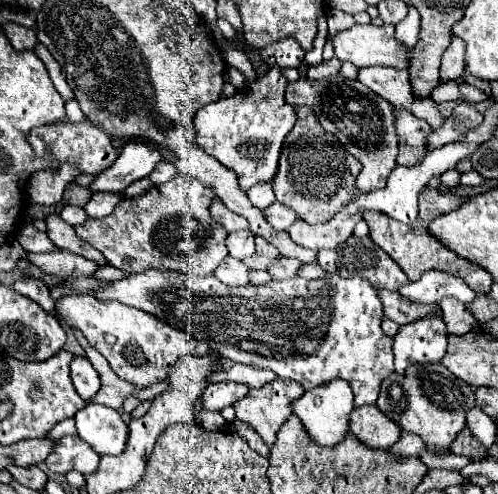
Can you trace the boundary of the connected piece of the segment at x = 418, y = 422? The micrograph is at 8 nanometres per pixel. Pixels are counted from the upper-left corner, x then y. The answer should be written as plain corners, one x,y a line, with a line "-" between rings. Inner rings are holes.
411,363
403,375
391,373
381,387
377,407
401,429
423,439
429,451
447,453
457,433
465,427
465,413
475,405
473,387
463,383
443,363

